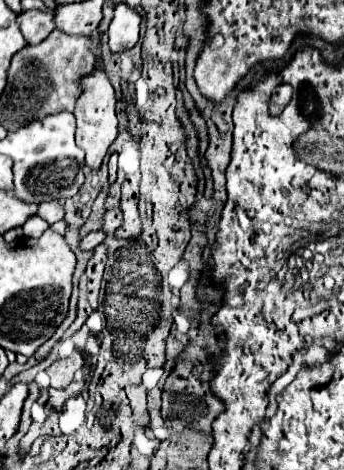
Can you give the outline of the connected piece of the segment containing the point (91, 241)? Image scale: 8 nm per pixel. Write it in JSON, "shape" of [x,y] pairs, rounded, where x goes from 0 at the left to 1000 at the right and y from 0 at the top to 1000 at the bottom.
{"shape":[[[270,491],[270,496],[259,496],[253,504],[241,504],[241,509],[230,513],[230,530],[235,530],[235,534],[265,534],[265,530],[276,530],[299,509],[305,509],[305,496],[299,496],[299,491]]]}

